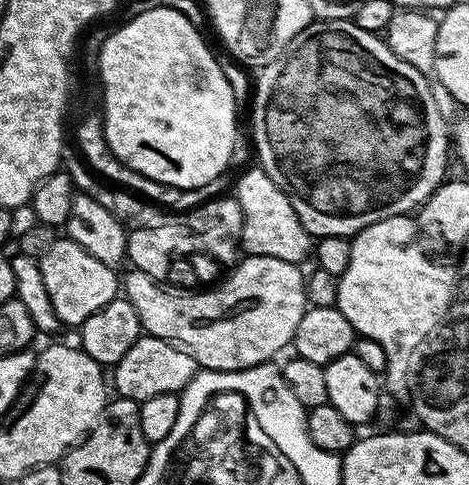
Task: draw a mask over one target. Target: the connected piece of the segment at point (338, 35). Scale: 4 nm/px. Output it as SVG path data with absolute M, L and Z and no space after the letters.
M351 20L312 21L290 42L285 52L281 52L277 61L262 67L258 74L259 79L256 82L254 79L253 82L255 107L251 110L251 130L255 133L255 150L259 153L258 165L271 177L273 184L277 184L277 188L281 188L281 192L289 196L293 212L297 212L301 224L305 224L307 231L316 239L325 236L351 238L369 228L369 224L377 224L377 220L389 220L389 216L398 214L410 215L416 208L422 207L432 192L443 185L448 177L449 126L438 111L439 102L431 91L432 83L428 75L395 54L376 31L361 28Z

